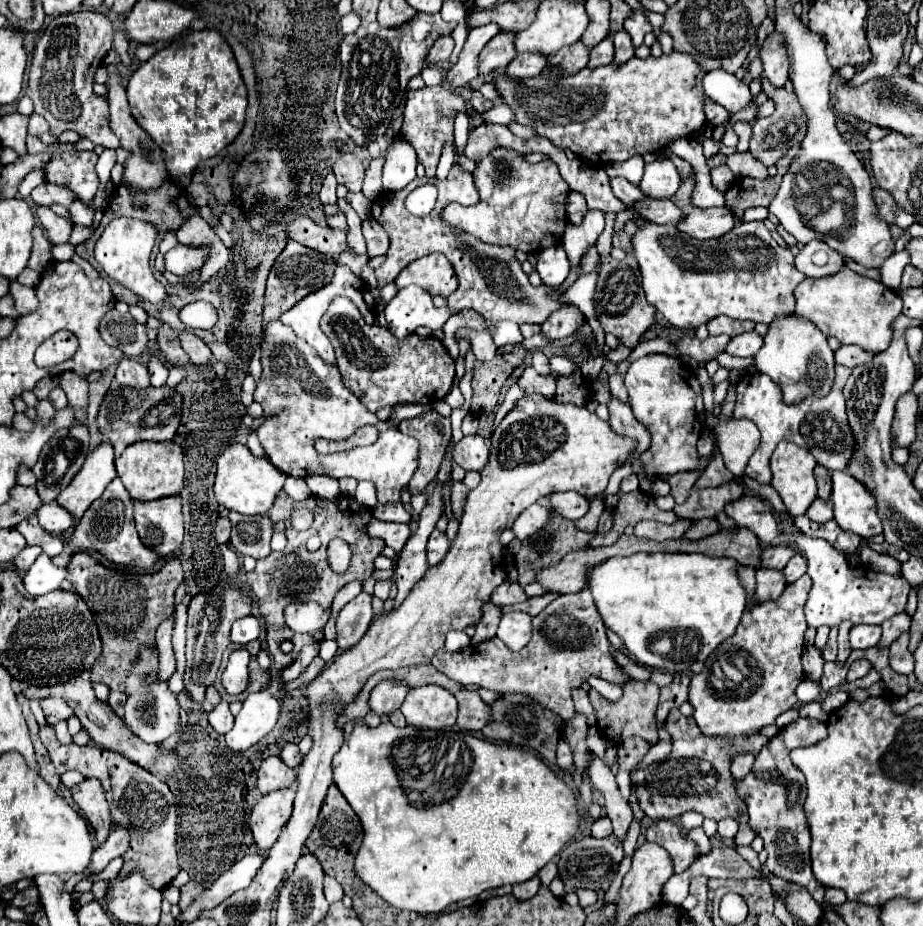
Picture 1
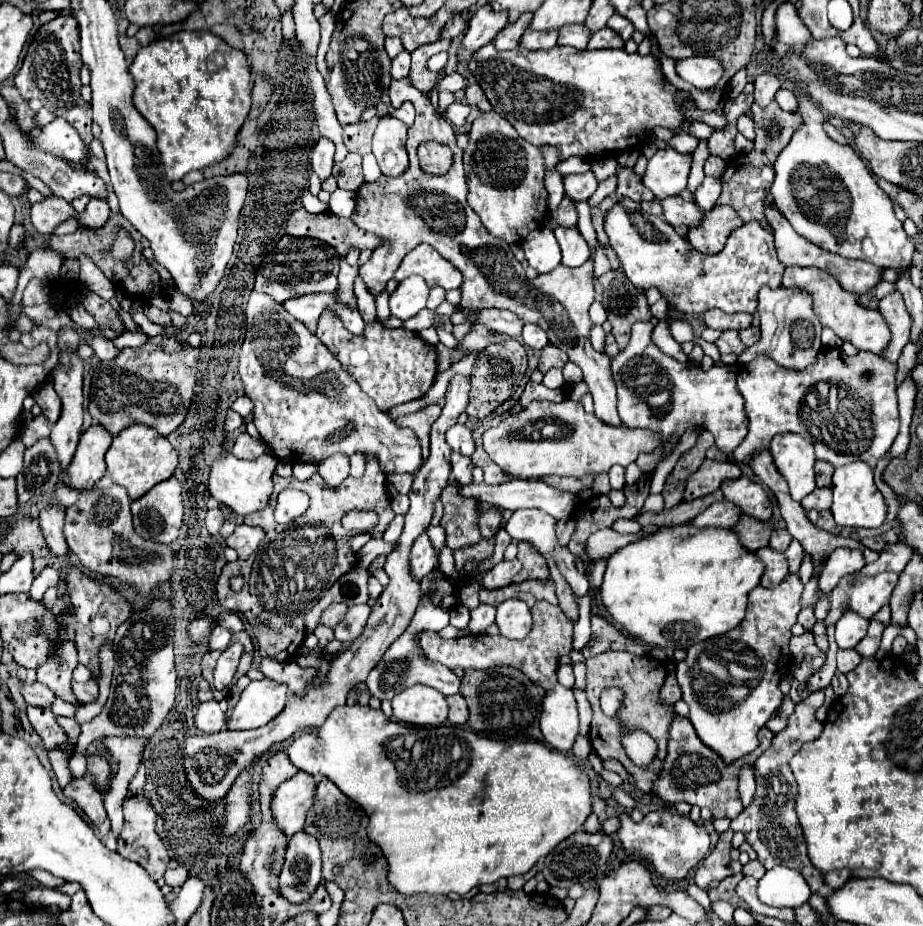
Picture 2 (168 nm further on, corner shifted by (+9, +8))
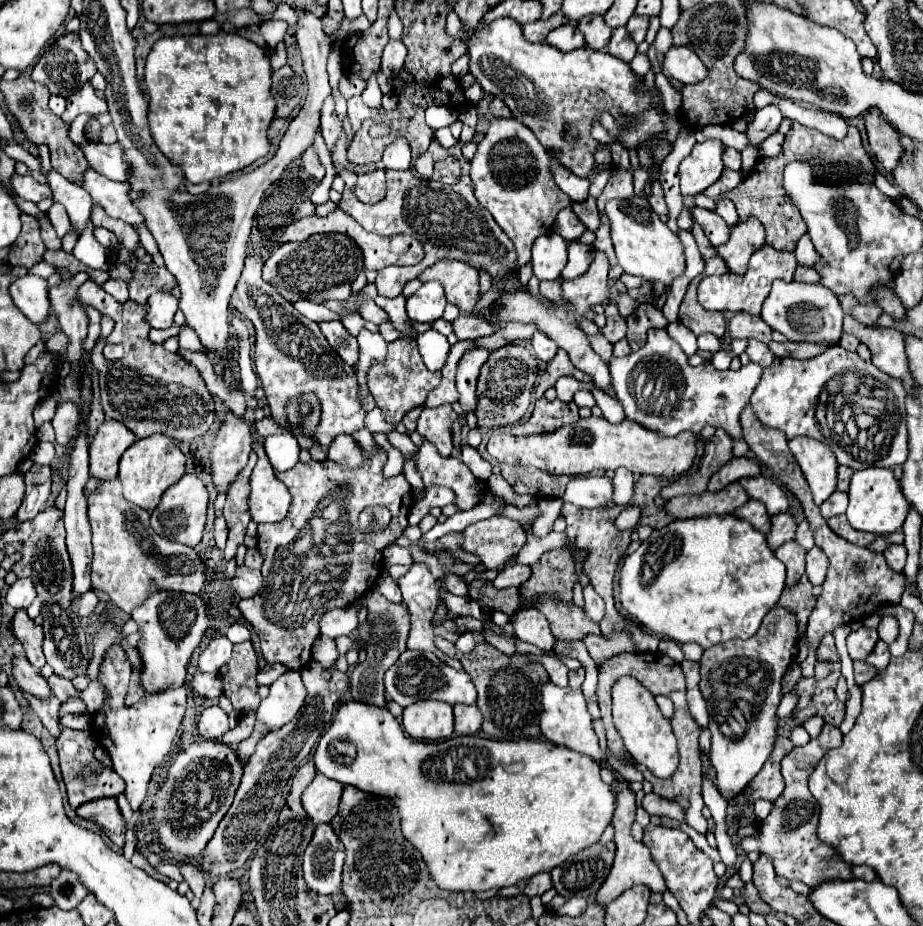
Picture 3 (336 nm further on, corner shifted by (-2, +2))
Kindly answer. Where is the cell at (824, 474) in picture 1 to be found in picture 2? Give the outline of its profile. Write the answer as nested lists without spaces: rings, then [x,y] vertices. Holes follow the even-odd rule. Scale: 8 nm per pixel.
[[[816,460],[814,472],[816,472],[816,484],[818,484],[818,486],[830,486],[834,466],[830,466],[830,464],[822,462],[822,460]]]

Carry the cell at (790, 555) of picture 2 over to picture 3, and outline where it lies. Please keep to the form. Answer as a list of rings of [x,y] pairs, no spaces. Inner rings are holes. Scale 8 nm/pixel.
[[[811,548],[807,552],[807,576],[813,586],[821,586],[825,582],[825,574],[829,568],[829,560],[825,558],[825,552],[821,548]]]

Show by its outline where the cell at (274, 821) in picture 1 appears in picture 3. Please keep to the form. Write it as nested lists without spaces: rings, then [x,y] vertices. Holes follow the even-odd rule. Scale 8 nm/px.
[[[317,774],[315,780],[307,786],[301,800],[305,804],[305,810],[309,812],[309,818],[315,824],[331,822],[335,818],[343,788],[345,786],[341,782],[331,780],[327,776],[323,776],[323,774]]]

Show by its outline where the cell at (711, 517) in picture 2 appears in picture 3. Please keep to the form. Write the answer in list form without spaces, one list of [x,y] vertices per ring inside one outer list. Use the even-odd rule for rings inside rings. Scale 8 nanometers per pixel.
[[[749,500],[747,504],[743,504],[743,506],[735,512],[735,516],[741,516],[743,520],[751,522],[751,524],[753,524],[759,532],[763,532],[763,534],[767,534],[769,528],[771,528],[771,518],[769,518],[769,514],[767,514],[767,508],[765,508],[765,504],[761,504],[759,500]]]

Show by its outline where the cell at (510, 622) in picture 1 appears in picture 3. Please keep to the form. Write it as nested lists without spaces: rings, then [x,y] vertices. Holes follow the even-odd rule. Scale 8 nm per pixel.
[[[537,608],[521,610],[513,620],[513,628],[517,638],[521,638],[523,642],[535,644],[545,652],[555,648],[555,636],[551,634],[549,622]]]

